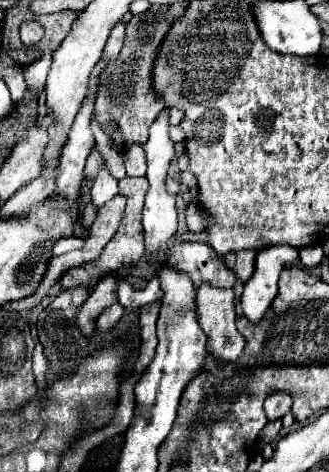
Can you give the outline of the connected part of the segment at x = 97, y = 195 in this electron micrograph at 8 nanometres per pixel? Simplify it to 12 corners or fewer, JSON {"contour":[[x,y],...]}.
{"contour":[[103,168],[91,186],[99,210],[115,194],[117,180]]}

